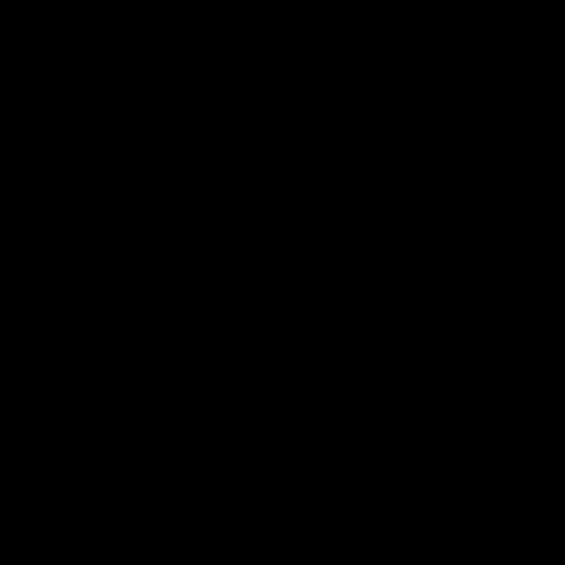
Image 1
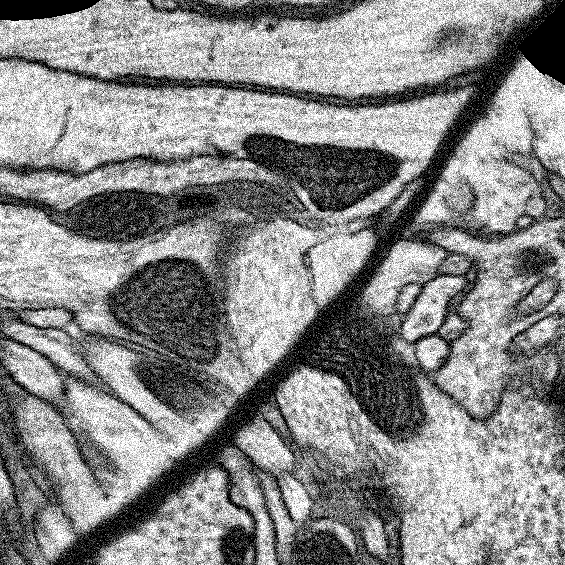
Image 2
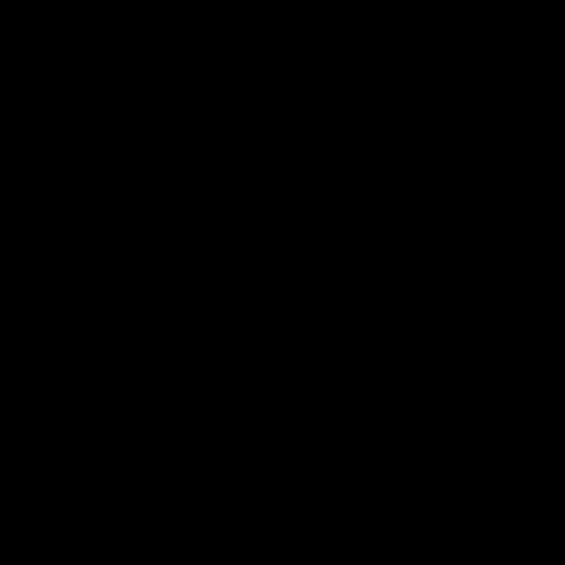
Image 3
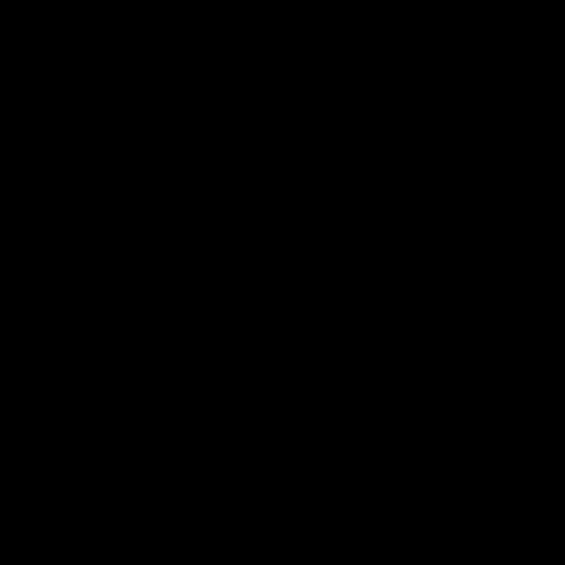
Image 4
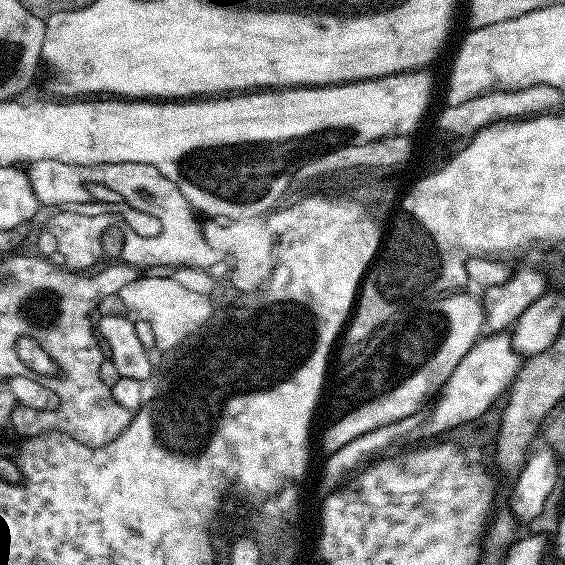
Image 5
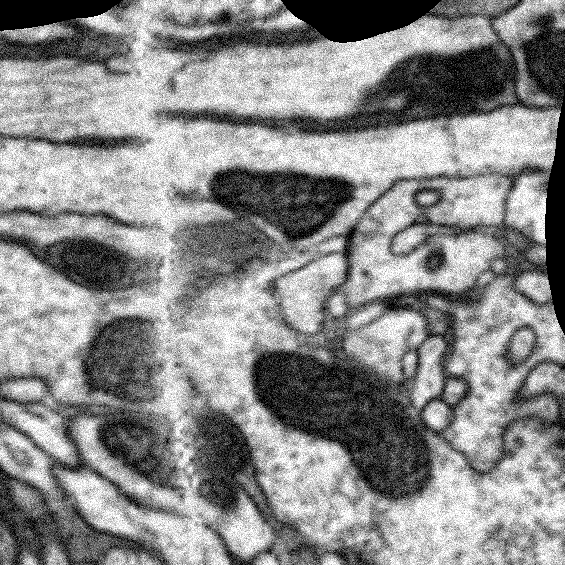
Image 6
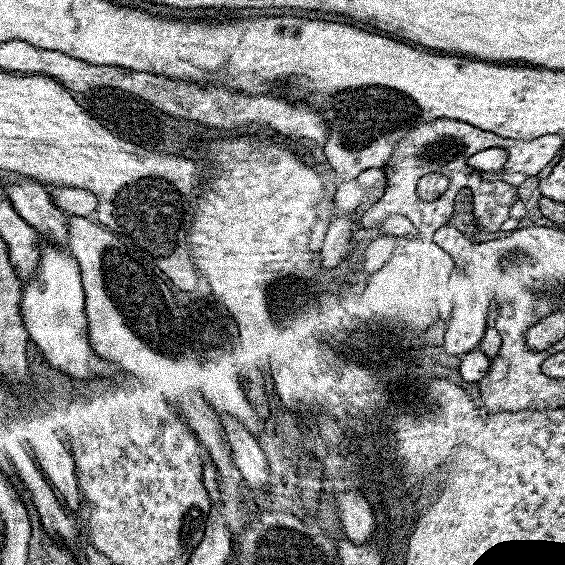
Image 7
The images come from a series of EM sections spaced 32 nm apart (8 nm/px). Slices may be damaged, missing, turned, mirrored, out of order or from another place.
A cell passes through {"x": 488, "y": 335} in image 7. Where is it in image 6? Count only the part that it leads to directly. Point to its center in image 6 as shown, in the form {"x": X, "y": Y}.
{"x": 454, "y": 390}

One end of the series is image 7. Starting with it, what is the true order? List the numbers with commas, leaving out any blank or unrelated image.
7, 5, 2, 6

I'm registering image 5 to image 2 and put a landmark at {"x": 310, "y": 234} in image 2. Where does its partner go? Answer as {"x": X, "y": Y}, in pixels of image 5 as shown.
{"x": 271, "y": 221}

